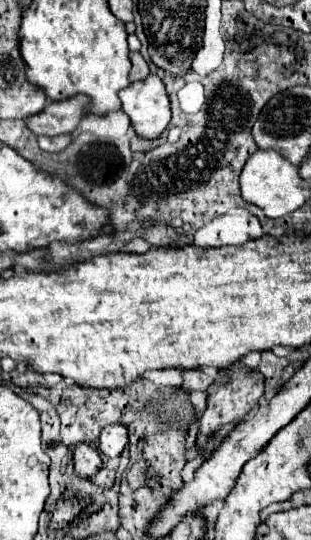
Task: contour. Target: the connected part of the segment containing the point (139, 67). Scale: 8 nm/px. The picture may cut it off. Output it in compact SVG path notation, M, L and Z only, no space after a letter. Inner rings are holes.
M129 52L129 58L131 58L131 62L133 62L129 80L131 80L131 82L135 82L135 80L143 80L143 78L149 74L149 64L143 60L143 56L141 56L139 52Z

